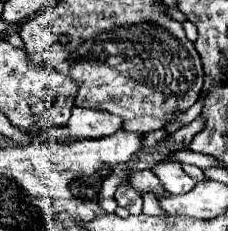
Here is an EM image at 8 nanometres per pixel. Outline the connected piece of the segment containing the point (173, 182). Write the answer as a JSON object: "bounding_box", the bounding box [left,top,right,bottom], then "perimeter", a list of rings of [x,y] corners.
{"bounding_box":[154,162,198,194],"perimeter":[[[168,162],[168,164],[158,164],[154,168],[156,176],[160,178],[162,186],[170,192],[170,194],[186,194],[190,192],[198,182],[194,178],[188,178],[188,174],[182,170],[182,166],[178,162]]]}

